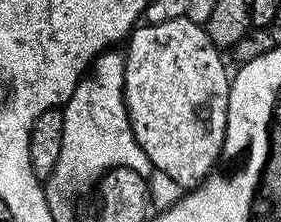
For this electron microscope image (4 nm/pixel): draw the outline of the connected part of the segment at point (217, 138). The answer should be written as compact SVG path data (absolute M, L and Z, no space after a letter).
M183 16L179 19L167 19L167 23L155 23L154 25L150 25L148 23L138 24L136 28L134 28L133 32L129 34L127 38L127 44L124 46L123 52L125 55L125 106L127 107L129 122L131 123L131 127L133 128L135 139L139 143L139 147L143 147L143 151L147 151L147 159L151 159L154 170L156 170L158 174L161 172L163 176L170 177L170 179L173 180L174 183L177 185L189 185L185 187L196 187L200 185L201 182L204 181L205 178L213 172L218 162L220 162L221 148L223 147L223 143L225 142L225 128L227 127L227 111L229 110L229 87L231 84L231 73L230 70L225 70L225 61L223 58L221 58L224 57L222 50L218 49L216 45L213 45L211 43L211 39L207 35L207 31L205 30L204 25L196 25L192 19Z

